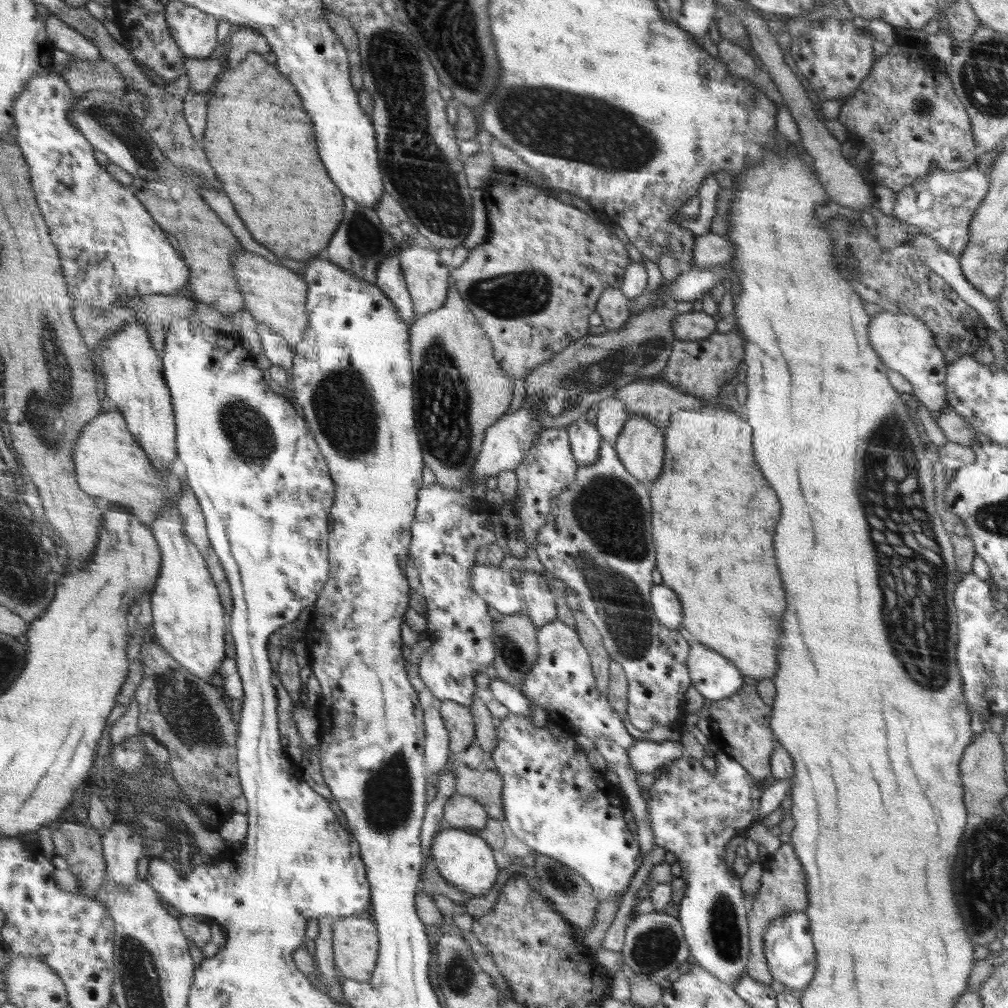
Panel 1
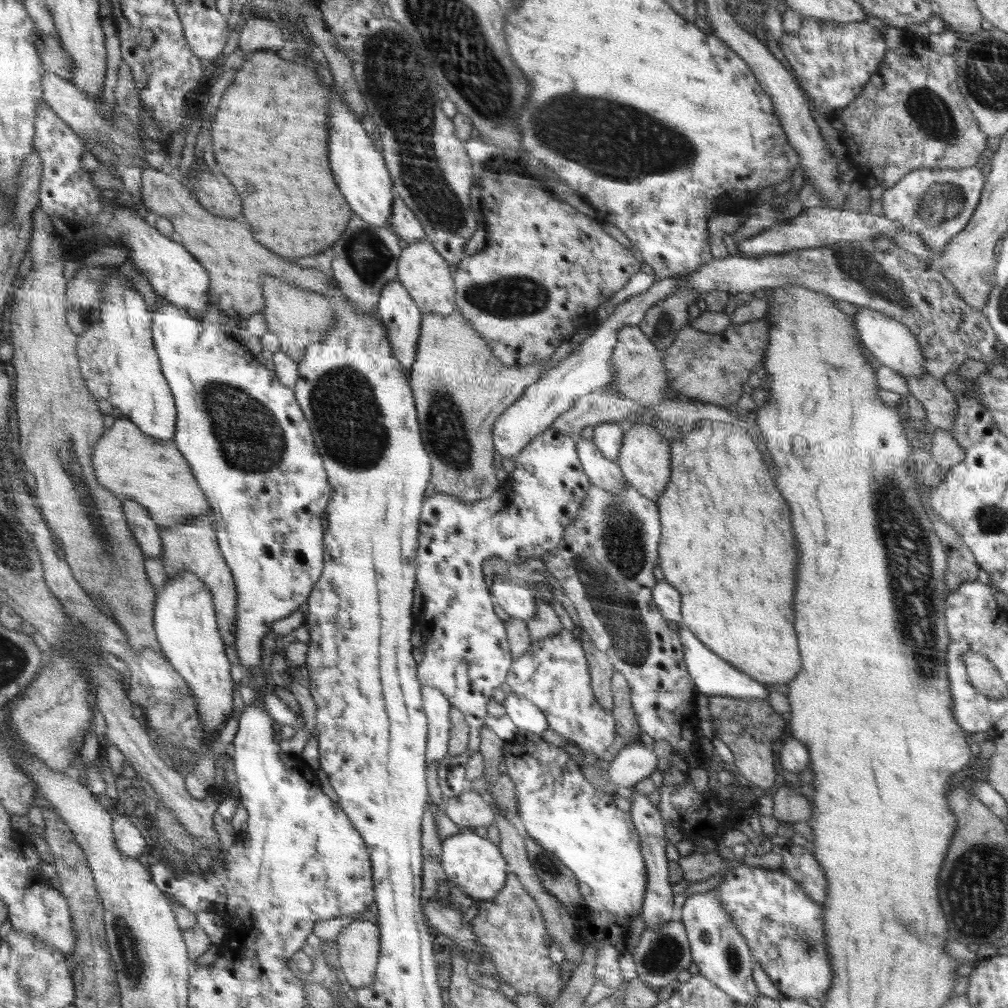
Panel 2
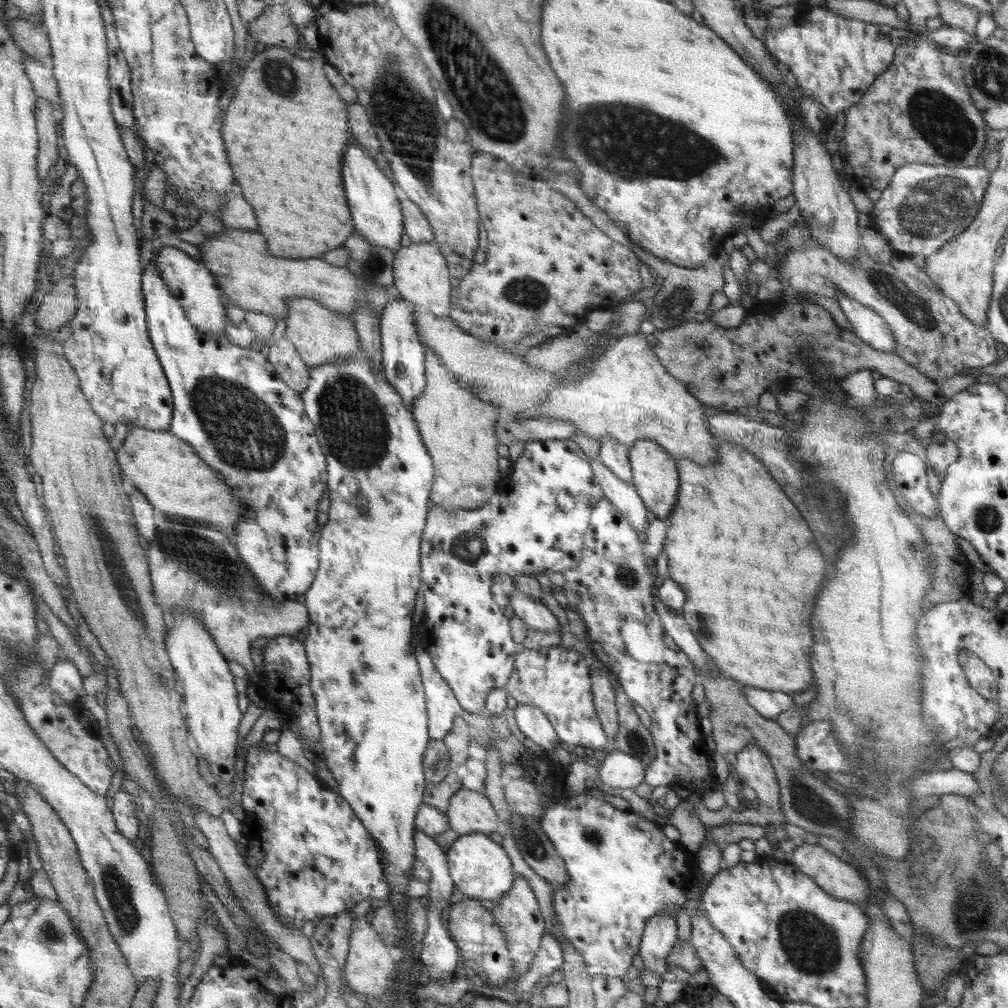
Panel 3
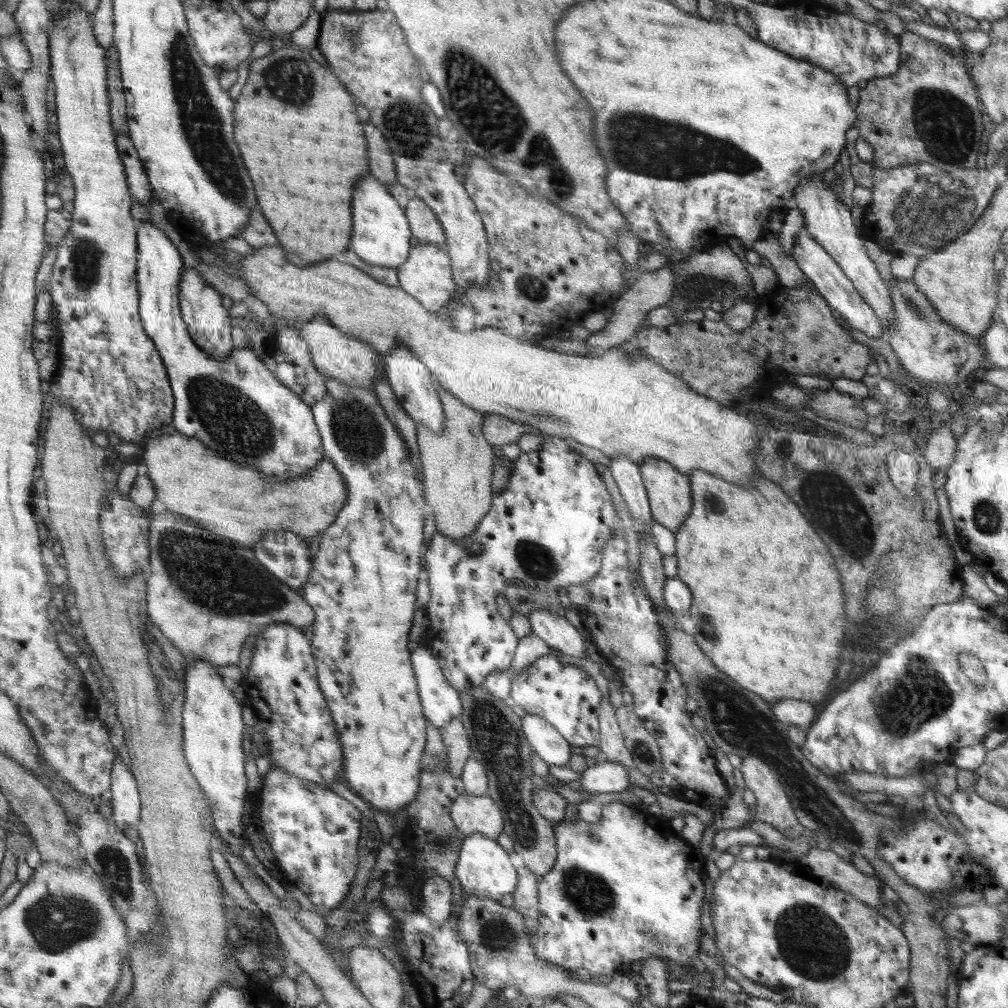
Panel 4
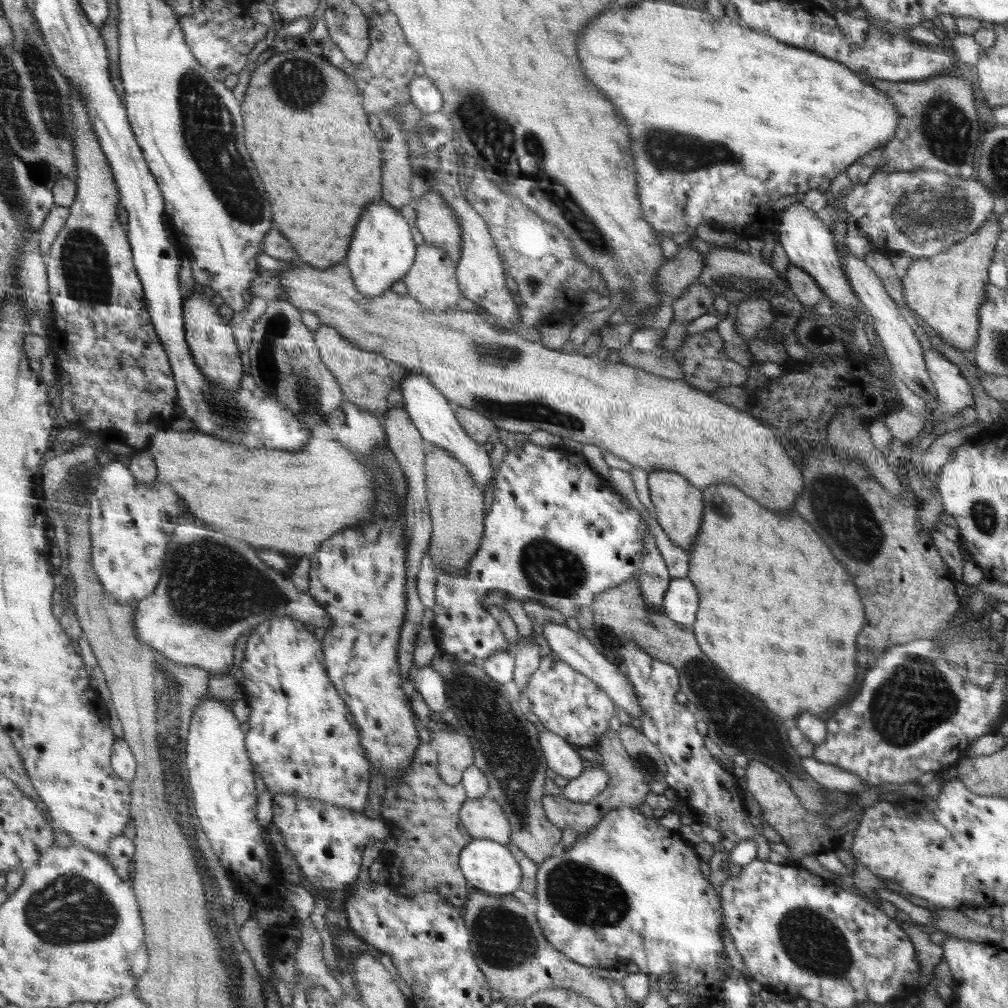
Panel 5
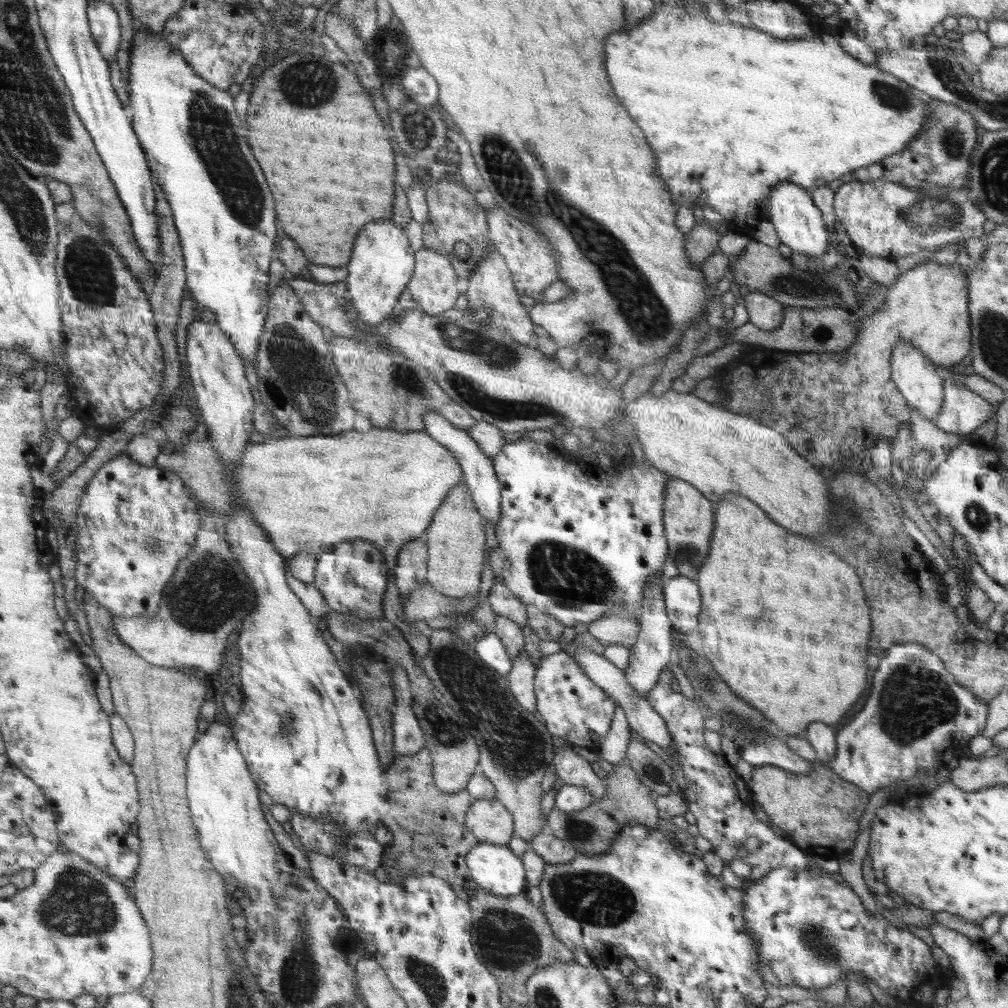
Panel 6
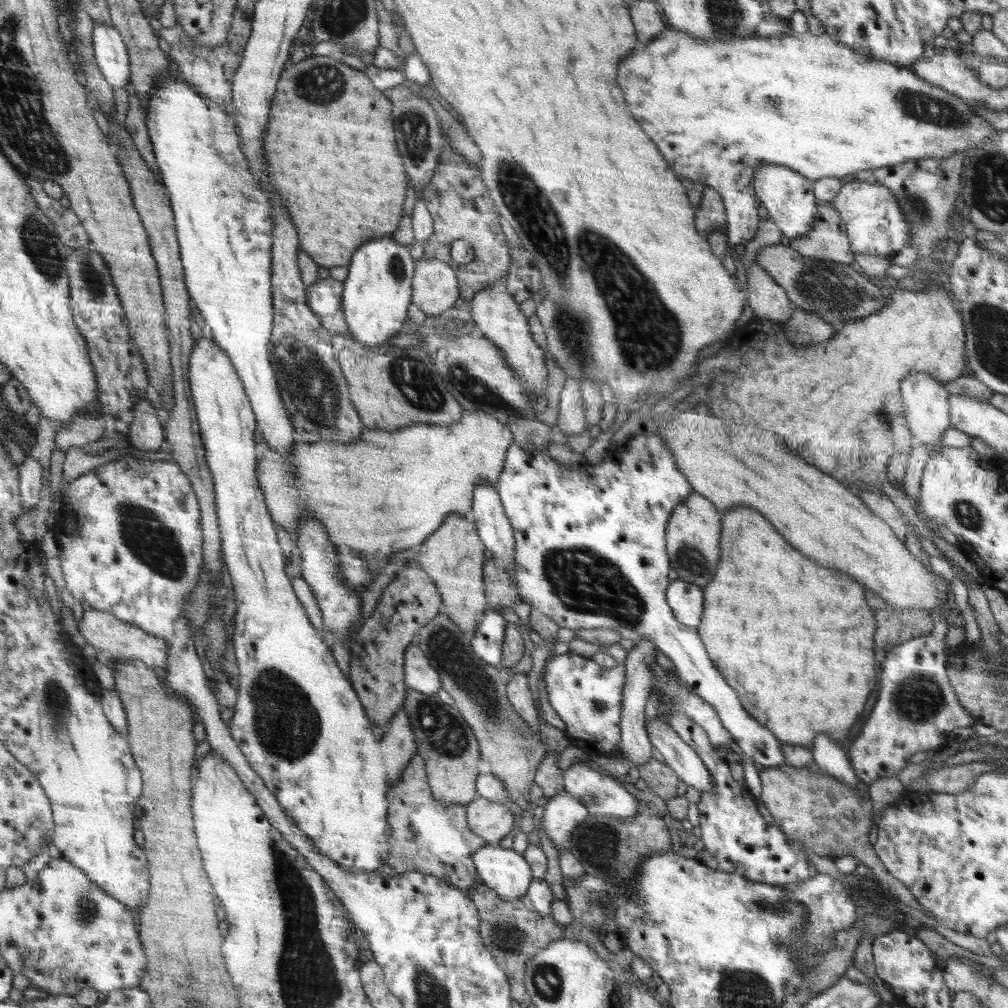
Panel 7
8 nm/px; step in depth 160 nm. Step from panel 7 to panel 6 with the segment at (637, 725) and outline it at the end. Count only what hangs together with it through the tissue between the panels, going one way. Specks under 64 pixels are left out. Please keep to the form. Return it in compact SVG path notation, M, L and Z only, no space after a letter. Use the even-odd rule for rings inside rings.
M660 575L654 577L653 582L648 582L648 588L644 592L642 616L639 620L640 631L636 641L629 648L631 656L629 657L628 667L624 670L628 684L642 698L647 698L647 694L652 690L654 684L657 684L662 670L664 670L668 662L672 662L676 658L670 638L671 623L667 618L665 609L663 585L663 578Z

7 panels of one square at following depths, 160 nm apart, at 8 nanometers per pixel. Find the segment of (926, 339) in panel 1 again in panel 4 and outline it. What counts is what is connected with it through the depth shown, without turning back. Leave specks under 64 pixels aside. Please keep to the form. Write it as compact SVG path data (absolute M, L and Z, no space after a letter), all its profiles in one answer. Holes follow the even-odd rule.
M805 228L798 233L790 257L811 280L816 291L824 297L830 308L838 310L852 328L856 328L872 338L884 336L883 326L875 315L874 309L858 294L852 281L844 274L832 256L817 243L817 240Z

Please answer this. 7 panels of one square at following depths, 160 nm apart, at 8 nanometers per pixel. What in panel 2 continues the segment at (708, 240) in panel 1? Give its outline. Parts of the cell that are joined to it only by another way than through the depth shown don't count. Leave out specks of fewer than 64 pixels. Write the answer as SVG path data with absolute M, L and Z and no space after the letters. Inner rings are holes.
M810 207L803 209L801 213L790 219L782 225L775 225L757 235L748 237L741 241L736 241L736 246L740 250L740 257L752 257L760 256L764 254L782 254L784 252L792 252L796 249L809 249L812 247L823 247L838 241L851 241L851 240L864 240L864 239L873 239L878 235L886 235L889 239L894 241L895 246L898 248L906 249L908 252L915 254L918 258L937 258L940 254L934 254L931 251L930 247L927 247L927 244L922 239L919 239L918 235L914 233L909 233L904 227L899 227L896 223L892 222L890 219L887 219L885 216L878 216L876 214L870 213L870 210L861 212L854 212L853 210L844 210L844 209L831 209L830 207Z

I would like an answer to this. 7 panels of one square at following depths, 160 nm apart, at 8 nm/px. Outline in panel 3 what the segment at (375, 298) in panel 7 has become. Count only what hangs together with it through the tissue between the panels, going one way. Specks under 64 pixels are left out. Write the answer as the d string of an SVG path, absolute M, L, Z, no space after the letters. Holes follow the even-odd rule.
M354 140L354 144L350 144L350 156L346 156L346 196L350 196L350 208L354 208L354 224L358 224L358 232L364 234L364 238L370 244L396 252L398 242L405 230L403 212L400 212L400 204L394 194L394 184L382 174L382 170L372 160L372 156L366 153L356 140Z

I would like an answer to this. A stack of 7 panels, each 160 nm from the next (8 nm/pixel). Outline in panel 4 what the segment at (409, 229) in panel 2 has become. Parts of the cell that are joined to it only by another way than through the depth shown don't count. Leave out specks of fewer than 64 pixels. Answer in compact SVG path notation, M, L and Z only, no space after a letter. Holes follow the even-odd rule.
M412 198L406 205L406 212L409 215L410 228L420 245L434 243L445 246L445 229L436 213L424 200Z

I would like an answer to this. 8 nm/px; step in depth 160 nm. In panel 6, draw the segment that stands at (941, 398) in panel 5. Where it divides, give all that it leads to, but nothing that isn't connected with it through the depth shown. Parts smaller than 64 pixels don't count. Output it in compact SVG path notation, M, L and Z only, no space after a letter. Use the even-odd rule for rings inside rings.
M950 371L941 372L943 377L943 404L936 419L933 420L940 430L954 432L964 436L971 434L978 426L985 423L998 412L997 405L992 405L979 394L950 377Z

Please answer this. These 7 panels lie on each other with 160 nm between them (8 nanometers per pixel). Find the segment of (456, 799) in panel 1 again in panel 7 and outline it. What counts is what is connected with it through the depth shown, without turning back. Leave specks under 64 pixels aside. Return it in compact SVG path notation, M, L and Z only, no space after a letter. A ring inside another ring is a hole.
M478 797L465 808L468 811L469 828L488 840L490 845L498 845L514 828L512 811L503 803Z

